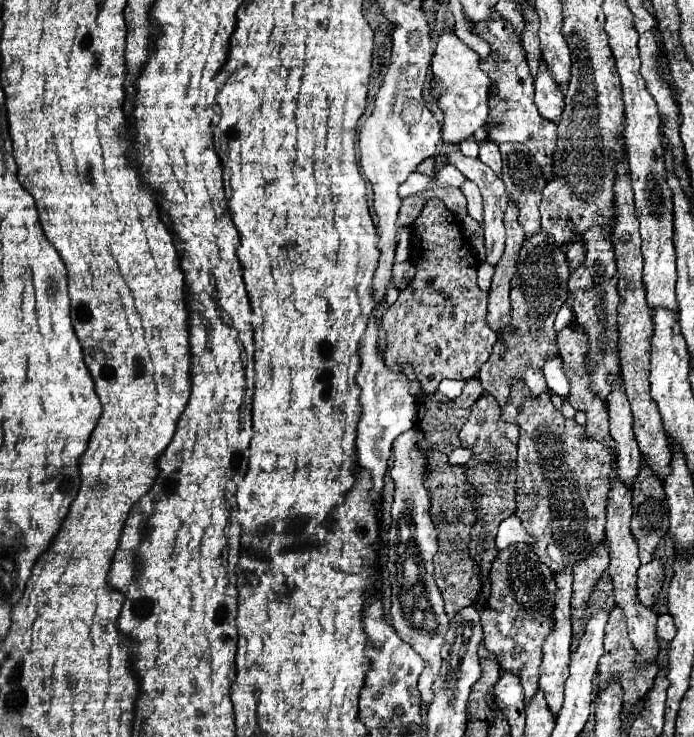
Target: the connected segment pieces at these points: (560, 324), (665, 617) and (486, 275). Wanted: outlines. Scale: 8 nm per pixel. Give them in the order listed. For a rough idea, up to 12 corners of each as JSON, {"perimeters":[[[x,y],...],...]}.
{"perimeters":[[[567,306],[559,310],[555,330],[561,332],[575,320]],[[661,614],[657,636],[665,642],[675,638],[671,614]],[[479,264],[479,286],[489,290],[493,266]]]}

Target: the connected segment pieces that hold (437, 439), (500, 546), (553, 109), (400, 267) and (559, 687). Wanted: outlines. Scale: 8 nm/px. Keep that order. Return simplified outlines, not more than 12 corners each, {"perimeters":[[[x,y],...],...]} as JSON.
{"perimeters":[[[403,364],[427,434],[421,450],[449,456],[461,446],[459,430],[483,394],[477,378],[461,396],[423,394],[413,366]],[[517,516],[501,522],[495,544],[505,550],[515,542],[533,544]],[[543,60],[535,76],[535,106],[559,122],[563,92]],[[411,262],[393,266],[393,284],[405,290],[413,280],[415,266]],[[571,570],[555,574],[539,688],[557,716],[571,656]]]}

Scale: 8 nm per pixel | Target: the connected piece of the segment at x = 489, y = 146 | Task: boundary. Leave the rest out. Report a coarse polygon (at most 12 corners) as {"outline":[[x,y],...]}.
{"outline":[[493,142],[479,144],[479,158],[501,176],[501,154]]}

